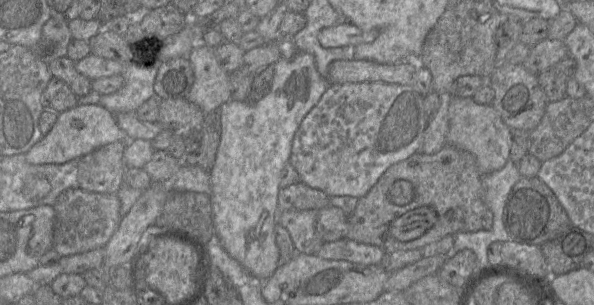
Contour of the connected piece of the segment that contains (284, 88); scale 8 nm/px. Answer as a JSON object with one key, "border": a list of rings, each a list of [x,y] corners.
{"border":[[[295,52],[291,58],[281,57],[274,66],[269,92],[256,102],[229,100],[218,110],[221,137],[215,163],[210,171],[210,202],[214,233],[227,253],[250,274],[262,281],[269,279],[280,265],[280,250],[274,228],[278,220],[277,197],[281,171],[289,162],[296,131],[307,113],[319,102],[329,83],[318,72],[314,56]]]}

